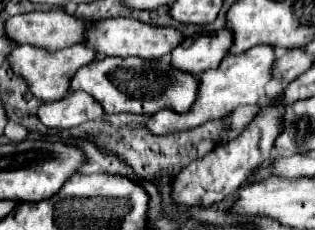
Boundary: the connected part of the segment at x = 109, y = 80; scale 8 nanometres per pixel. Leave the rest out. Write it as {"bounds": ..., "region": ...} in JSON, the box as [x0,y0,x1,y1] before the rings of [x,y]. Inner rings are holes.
{"bounds":[69,57,197,115],"region":[[[103,57],[93,59],[89,65],[81,67],[71,83],[69,91],[83,89],[89,93],[105,113],[135,113],[135,115],[153,115],[161,107],[173,107],[173,111],[185,113],[197,95],[197,79],[193,75],[185,75],[169,67],[169,63],[147,61],[147,59],[117,59]],[[175,75],[175,77],[171,77]],[[173,79],[173,81],[171,81]]]}

